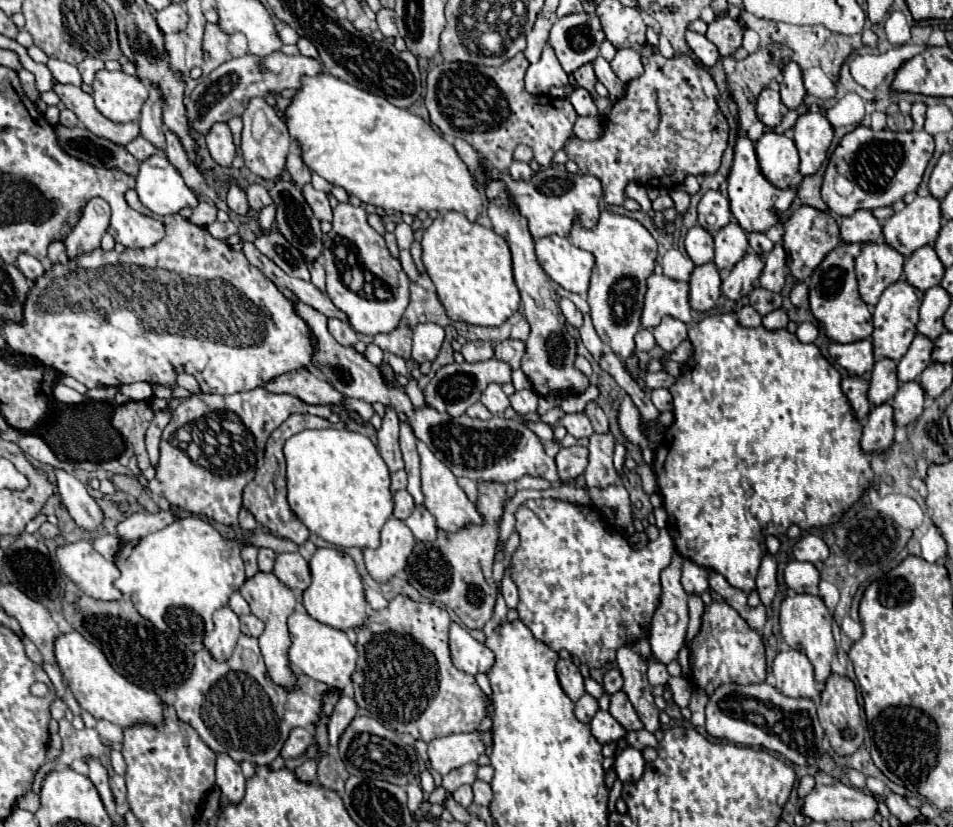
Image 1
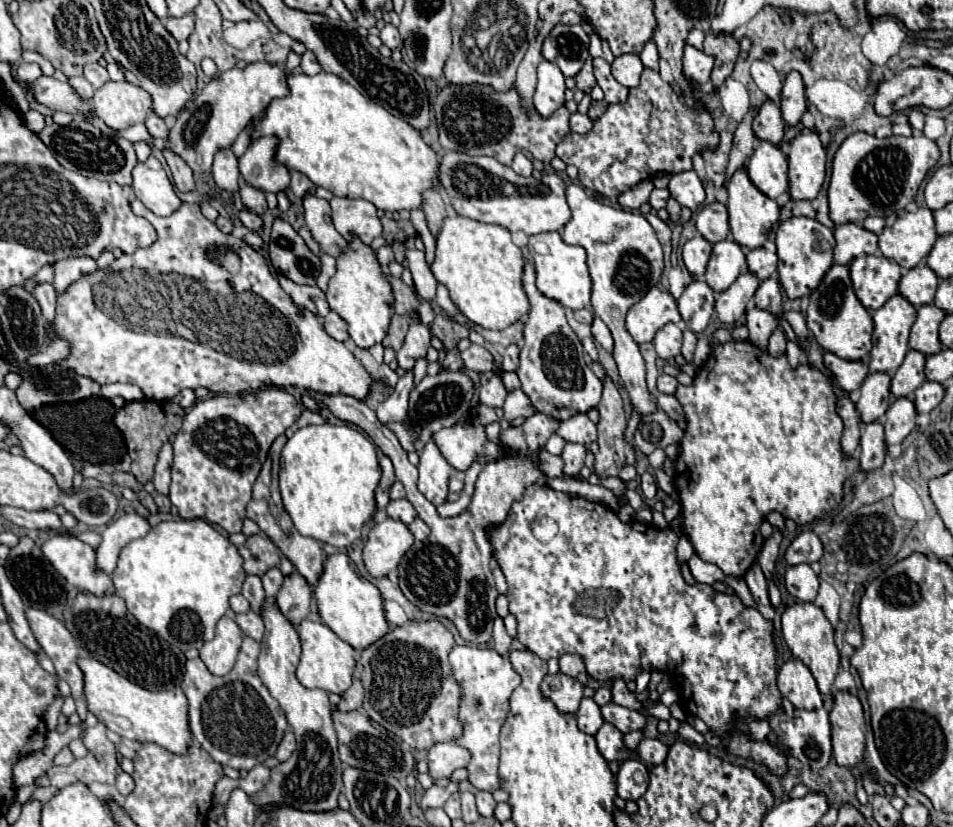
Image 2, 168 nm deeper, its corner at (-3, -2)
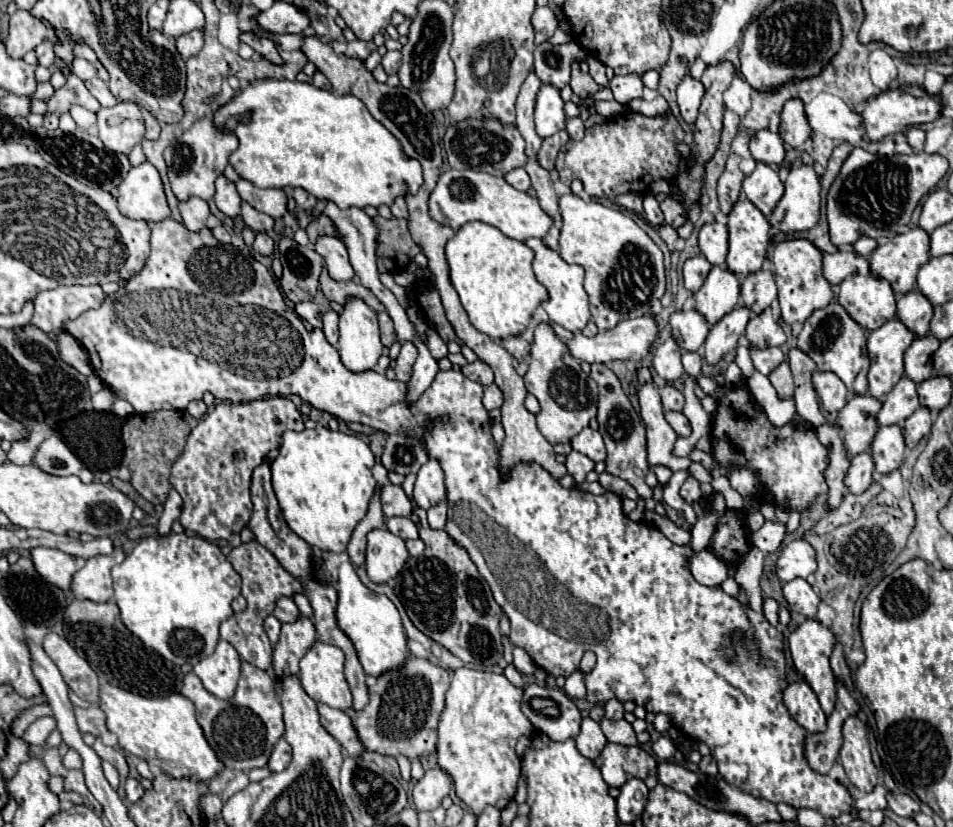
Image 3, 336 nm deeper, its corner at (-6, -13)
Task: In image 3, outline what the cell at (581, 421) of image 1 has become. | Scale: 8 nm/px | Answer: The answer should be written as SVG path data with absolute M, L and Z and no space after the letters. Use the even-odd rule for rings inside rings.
M584 428L580 434L576 434L572 438L572 448L586 454L590 460L594 462L600 462L606 458L606 448L604 448L604 442L602 442L602 436L600 432L592 430L592 428Z

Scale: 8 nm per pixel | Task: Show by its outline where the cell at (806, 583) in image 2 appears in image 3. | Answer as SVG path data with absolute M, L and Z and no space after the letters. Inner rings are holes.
M796 578L784 584L784 598L792 612L798 612L806 618L816 616L816 608L820 604L820 596L812 590L812 586L804 578Z

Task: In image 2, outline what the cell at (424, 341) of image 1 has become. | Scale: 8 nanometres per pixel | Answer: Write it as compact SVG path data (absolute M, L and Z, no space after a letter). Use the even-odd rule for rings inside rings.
M411 323L401 351L397 351L397 363L403 369L413 369L415 361L425 357L431 347L431 329L423 323Z

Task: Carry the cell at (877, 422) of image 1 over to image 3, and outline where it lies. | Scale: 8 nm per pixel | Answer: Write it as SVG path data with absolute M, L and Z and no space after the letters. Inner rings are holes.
M868 452L852 456L848 474L844 478L844 484L850 494L862 494L870 484L872 484L872 474L874 474L874 462Z

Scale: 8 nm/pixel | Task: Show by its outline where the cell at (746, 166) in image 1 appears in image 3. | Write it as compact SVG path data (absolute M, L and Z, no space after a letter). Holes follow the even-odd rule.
M746 198L738 200L728 214L728 256L726 266L736 276L762 268L768 250L768 218Z

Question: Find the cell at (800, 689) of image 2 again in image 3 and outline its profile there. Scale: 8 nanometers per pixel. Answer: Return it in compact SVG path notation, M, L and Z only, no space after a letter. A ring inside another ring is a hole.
M794 682L784 690L784 704L792 718L810 734L826 730L826 716L806 682Z

